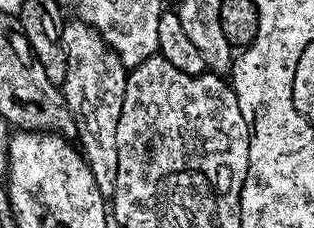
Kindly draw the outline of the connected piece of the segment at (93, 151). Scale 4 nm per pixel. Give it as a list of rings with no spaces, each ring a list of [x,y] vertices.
[[[79,17],[73,18],[73,23],[72,20],[65,22],[60,43],[66,53],[66,77],[62,90],[76,123],[75,138],[80,139],[79,150],[88,162],[90,173],[96,175],[98,189],[110,197],[118,181],[118,117],[122,117],[129,68],[110,44]]]

